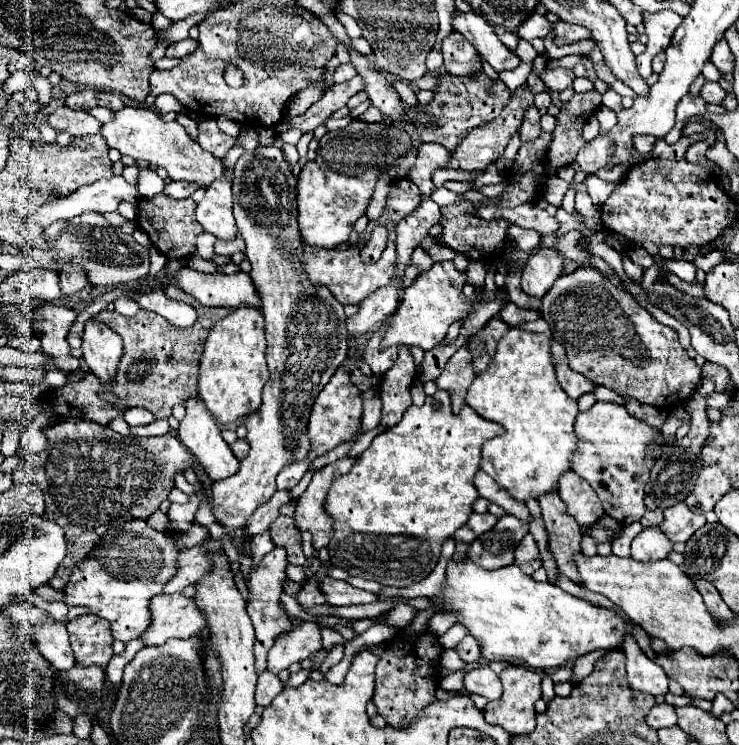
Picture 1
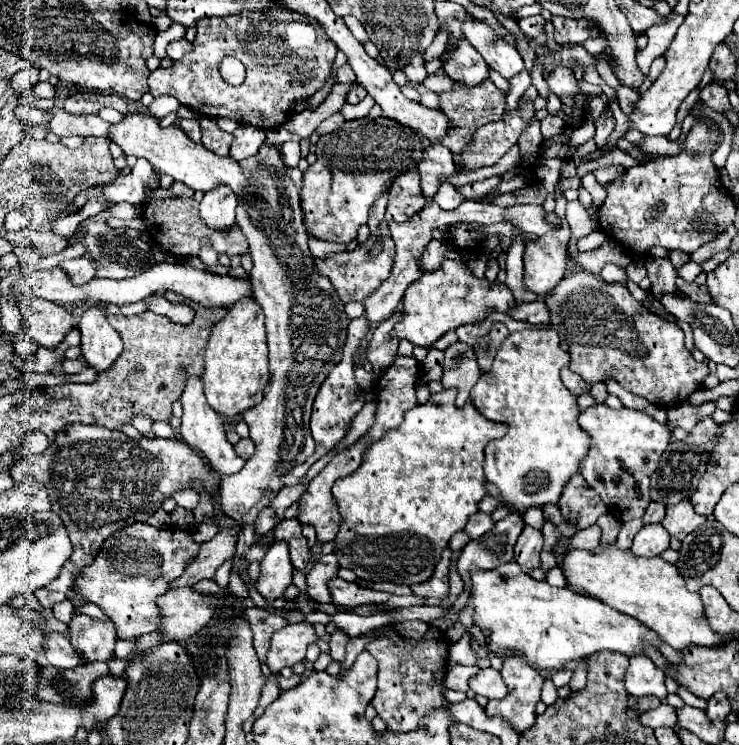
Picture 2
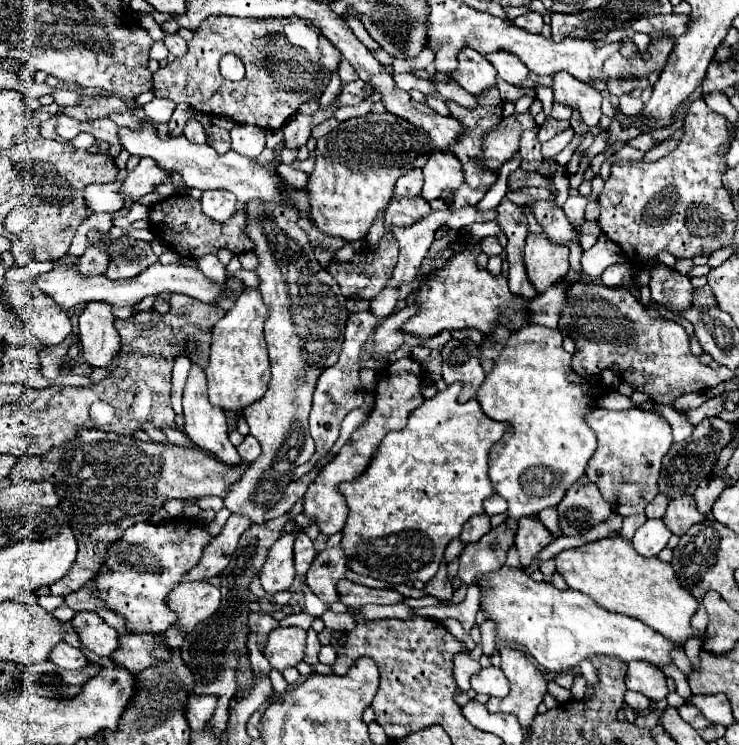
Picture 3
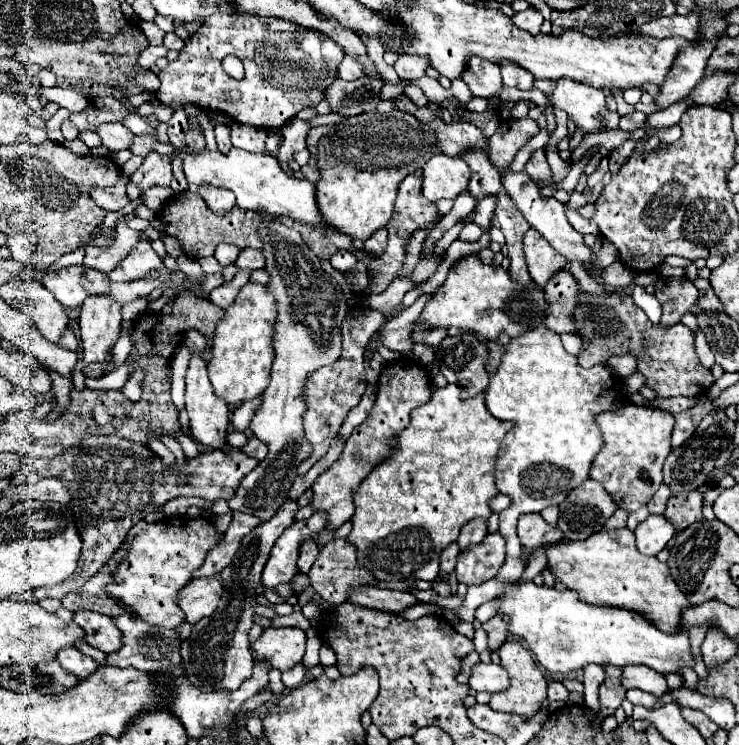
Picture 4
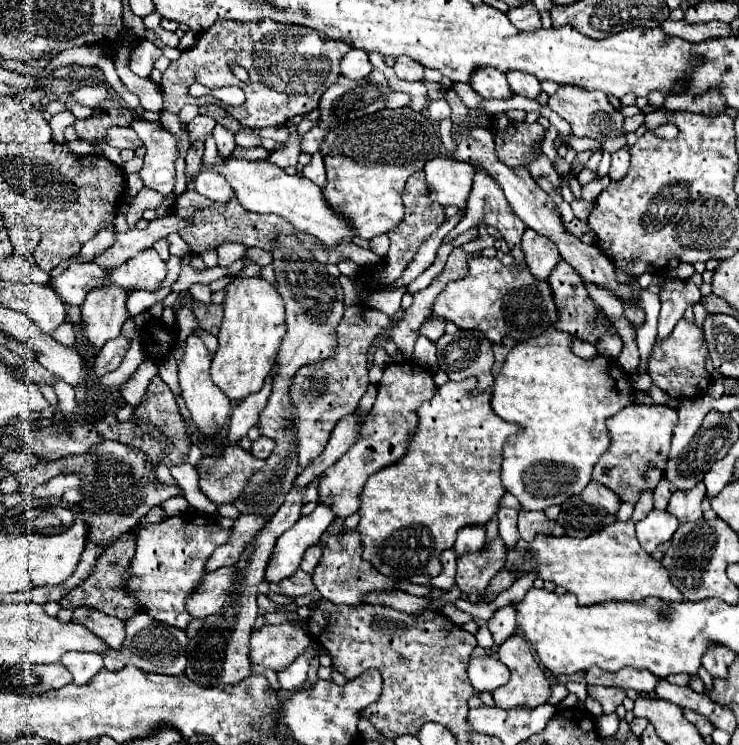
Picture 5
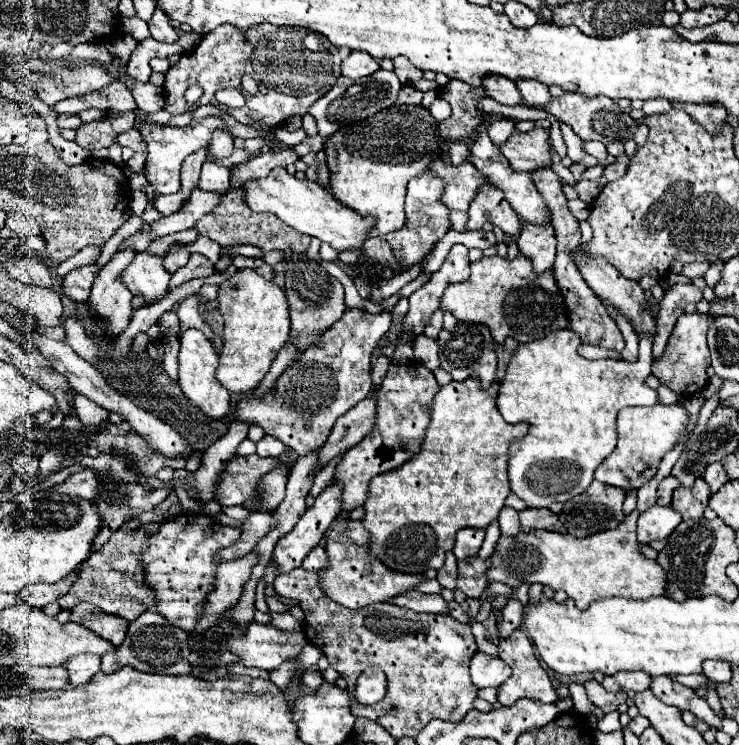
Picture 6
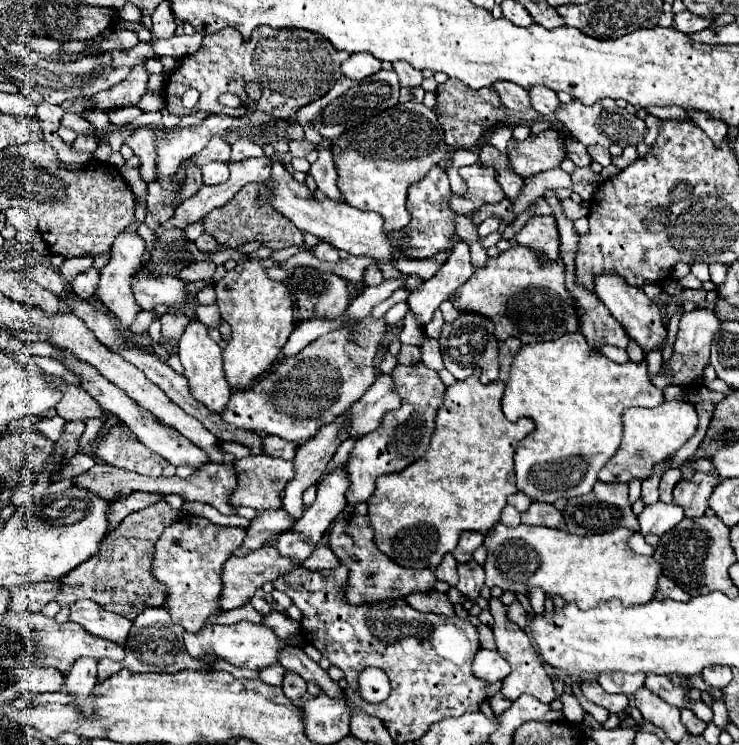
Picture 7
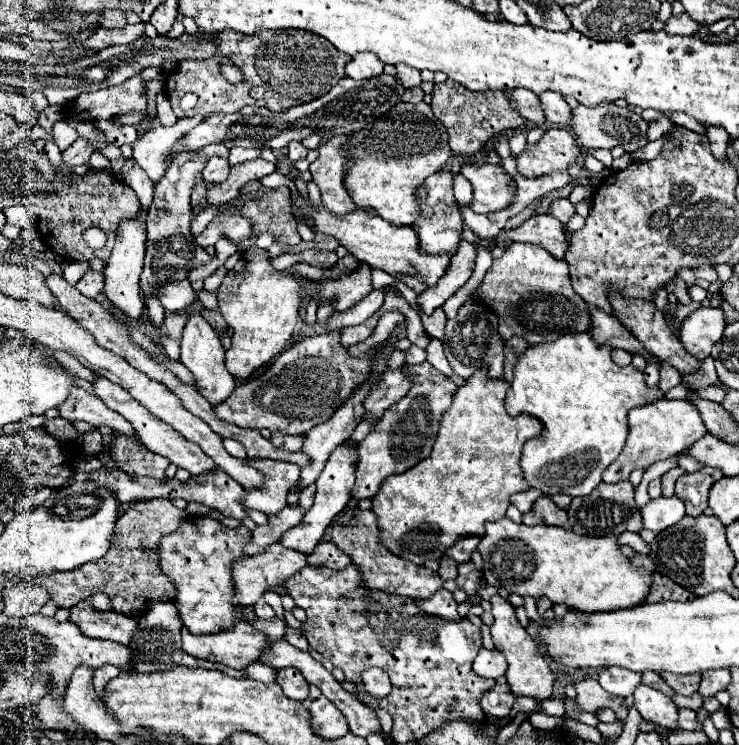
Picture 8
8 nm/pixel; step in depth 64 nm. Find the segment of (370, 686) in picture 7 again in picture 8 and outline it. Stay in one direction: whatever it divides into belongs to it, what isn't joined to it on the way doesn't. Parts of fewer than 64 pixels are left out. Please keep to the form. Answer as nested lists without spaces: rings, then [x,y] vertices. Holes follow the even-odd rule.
[[[369,668],[362,673],[362,682],[366,691],[377,699],[382,699],[390,692],[388,674],[380,668]]]

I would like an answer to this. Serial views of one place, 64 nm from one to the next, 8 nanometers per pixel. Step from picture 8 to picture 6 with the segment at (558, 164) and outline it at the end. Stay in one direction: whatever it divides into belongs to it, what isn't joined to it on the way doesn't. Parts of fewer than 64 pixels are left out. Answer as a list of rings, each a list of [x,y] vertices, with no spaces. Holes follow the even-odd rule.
[[[532,128],[526,134],[514,132],[504,144],[500,144],[500,152],[516,172],[534,172],[536,168],[550,166],[548,140],[550,132],[544,128]]]

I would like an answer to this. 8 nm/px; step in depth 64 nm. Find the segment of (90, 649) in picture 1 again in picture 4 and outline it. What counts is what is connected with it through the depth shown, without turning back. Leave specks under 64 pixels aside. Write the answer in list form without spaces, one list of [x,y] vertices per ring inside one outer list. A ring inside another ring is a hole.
[[[76,612],[74,622],[84,628],[84,640],[104,654],[116,652],[122,644],[122,632],[114,626],[110,616],[98,614],[98,612]]]

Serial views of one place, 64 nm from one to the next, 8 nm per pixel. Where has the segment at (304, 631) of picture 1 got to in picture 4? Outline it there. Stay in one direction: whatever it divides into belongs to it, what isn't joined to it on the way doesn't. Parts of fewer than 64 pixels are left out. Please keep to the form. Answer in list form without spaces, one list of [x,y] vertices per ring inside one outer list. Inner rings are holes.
[[[268,628],[254,642],[254,654],[280,672],[302,662],[306,632],[302,628]]]

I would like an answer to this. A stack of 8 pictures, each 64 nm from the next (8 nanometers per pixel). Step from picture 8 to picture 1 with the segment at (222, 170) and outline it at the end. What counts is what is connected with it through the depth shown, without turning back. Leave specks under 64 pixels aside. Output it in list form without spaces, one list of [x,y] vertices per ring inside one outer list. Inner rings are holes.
[[[214,180],[203,200],[197,204],[196,220],[202,228],[214,234],[218,240],[232,240],[238,232],[232,216],[232,182],[230,180]]]

